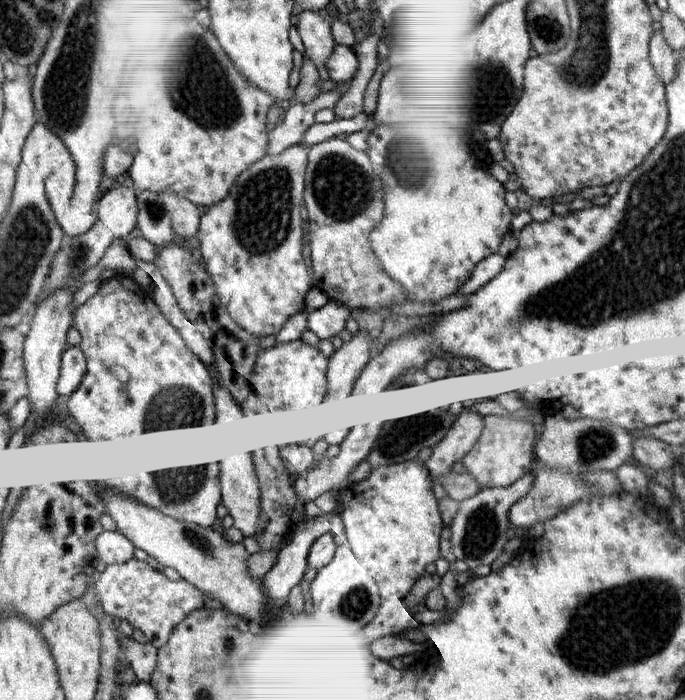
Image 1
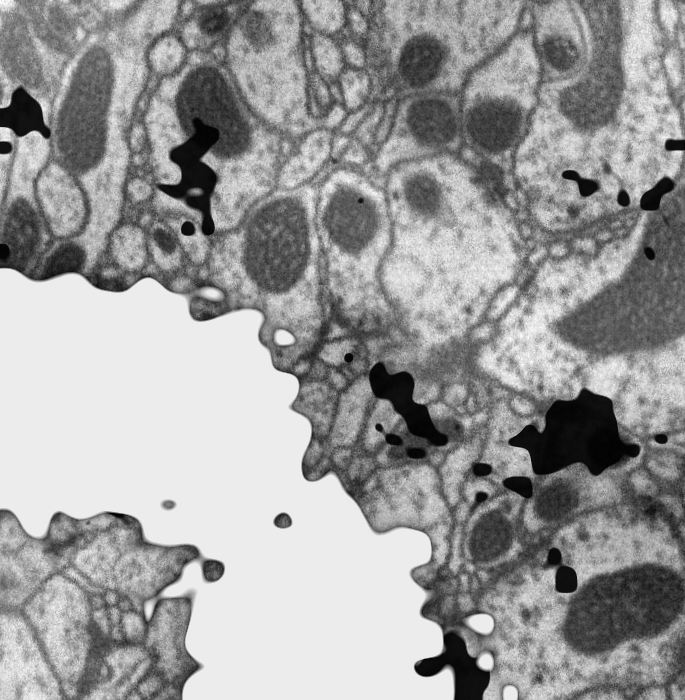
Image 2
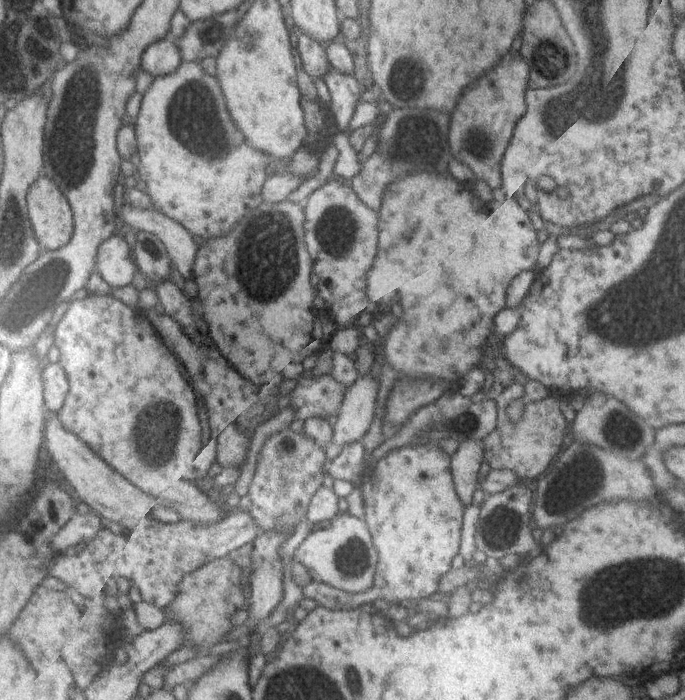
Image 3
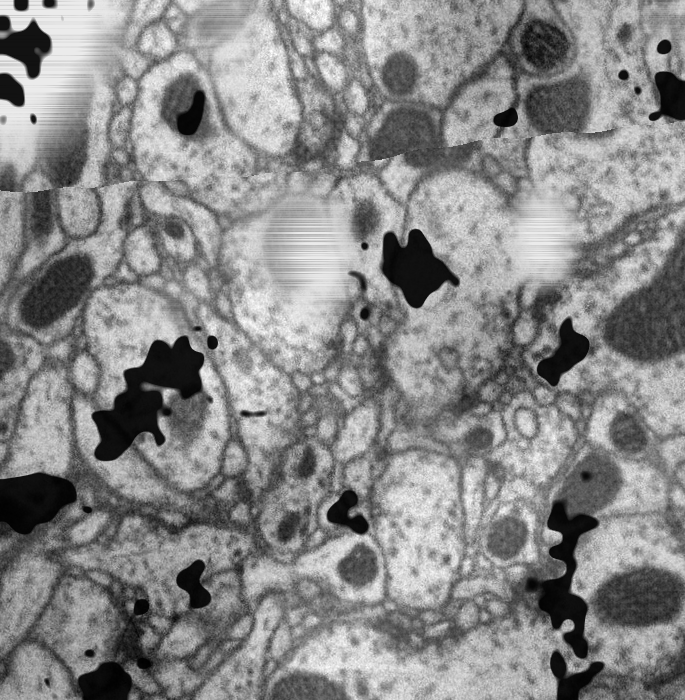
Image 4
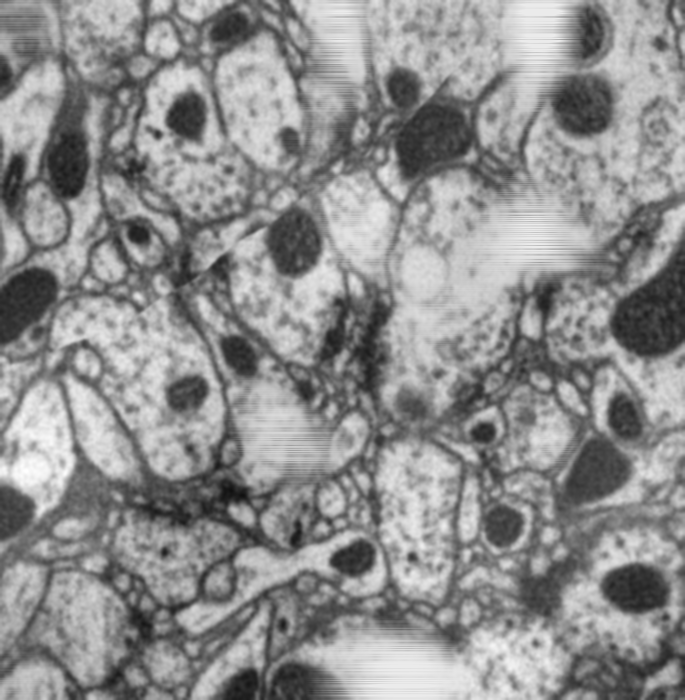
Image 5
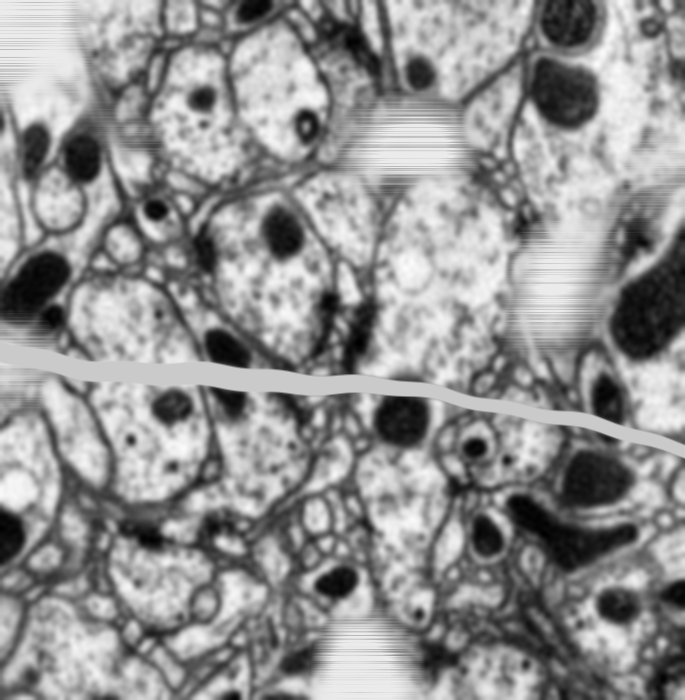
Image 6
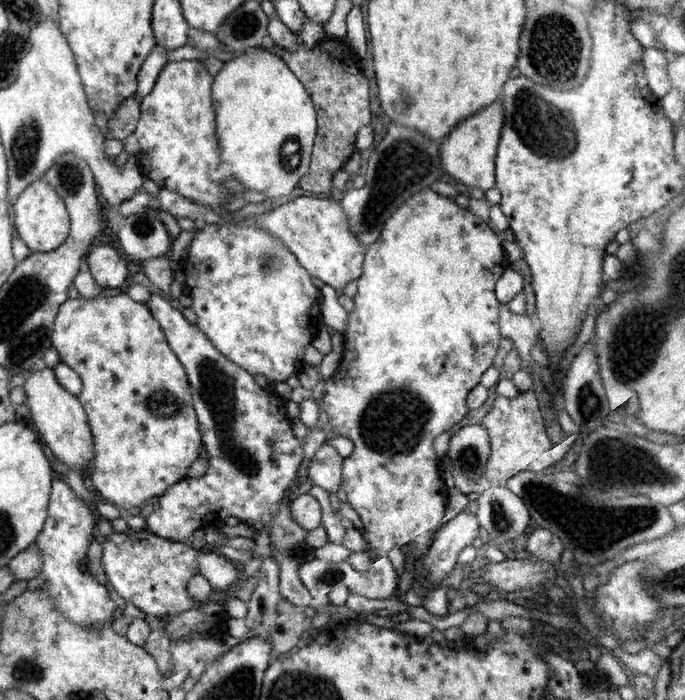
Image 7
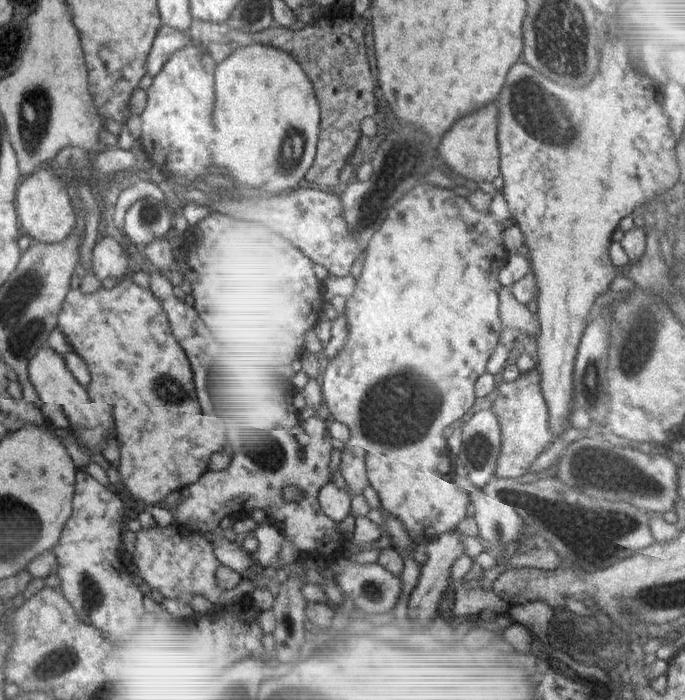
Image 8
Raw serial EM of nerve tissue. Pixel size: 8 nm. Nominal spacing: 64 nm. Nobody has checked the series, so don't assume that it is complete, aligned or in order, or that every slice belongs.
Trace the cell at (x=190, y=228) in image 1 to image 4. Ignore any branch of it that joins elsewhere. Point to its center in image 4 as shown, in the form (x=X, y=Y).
(x=158, y=200)

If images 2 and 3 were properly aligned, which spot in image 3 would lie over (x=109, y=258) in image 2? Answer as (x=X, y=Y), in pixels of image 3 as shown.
(x=98, y=269)

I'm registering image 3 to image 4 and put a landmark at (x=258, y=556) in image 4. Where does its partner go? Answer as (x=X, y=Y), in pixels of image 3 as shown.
(x=252, y=546)

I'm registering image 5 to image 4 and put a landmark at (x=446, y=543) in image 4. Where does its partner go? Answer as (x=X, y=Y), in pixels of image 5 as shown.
(x=444, y=535)

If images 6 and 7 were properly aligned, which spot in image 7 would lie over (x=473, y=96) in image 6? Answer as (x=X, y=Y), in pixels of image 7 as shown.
(x=458, y=120)

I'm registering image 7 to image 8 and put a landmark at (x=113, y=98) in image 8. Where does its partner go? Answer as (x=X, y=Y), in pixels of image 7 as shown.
(x=111, y=109)

